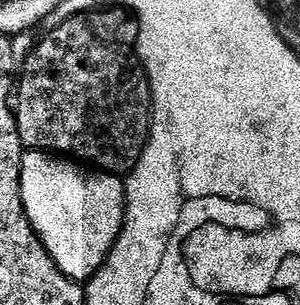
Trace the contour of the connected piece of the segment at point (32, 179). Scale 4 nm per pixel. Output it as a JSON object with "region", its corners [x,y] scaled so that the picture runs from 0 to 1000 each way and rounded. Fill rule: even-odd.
{"region":[[[107,489],[73,505],[67,639],[100,741],[200,889],[273,928],[353,856],[420,728],[420,610],[403,577],[303,561],[233,521]]]}

